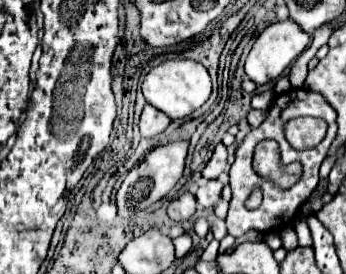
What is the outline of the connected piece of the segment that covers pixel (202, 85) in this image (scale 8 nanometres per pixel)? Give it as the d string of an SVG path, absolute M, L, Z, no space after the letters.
M173 58L165 60L159 66L151 68L143 80L143 96L145 100L165 112L171 120L185 118L199 106L203 106L211 94L211 78L207 68L201 62L189 60L189 58Z

